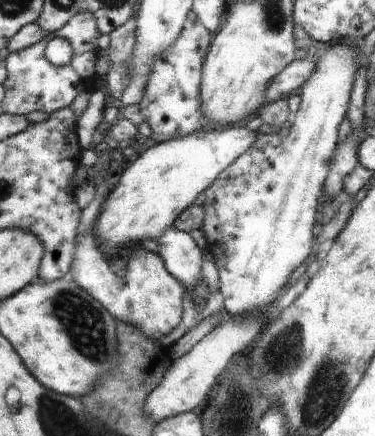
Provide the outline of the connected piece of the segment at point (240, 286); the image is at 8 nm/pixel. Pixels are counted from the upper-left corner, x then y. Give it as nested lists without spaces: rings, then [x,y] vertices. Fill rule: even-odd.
[[[350,38],[344,39],[348,43],[337,43],[328,48],[320,46],[314,51],[318,57],[315,72],[297,93],[301,98],[301,106],[292,115],[288,125],[289,133],[283,137],[277,130],[259,131],[252,148],[222,172],[205,192],[201,230],[219,272],[219,290],[225,298],[224,309],[231,317],[239,317],[258,308],[267,309],[288,285],[287,281],[295,267],[299,267],[311,255],[313,225],[318,206],[321,205],[324,182],[331,168],[331,155],[336,152],[339,123],[347,115],[349,93],[352,93],[355,73],[359,73],[358,59],[355,59],[356,56],[350,49],[350,45],[357,44]]]

